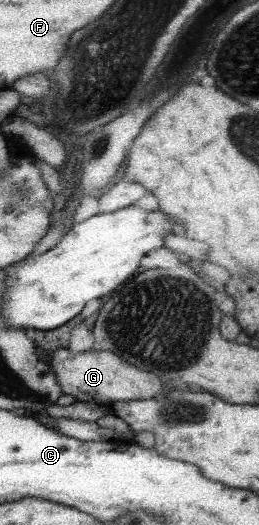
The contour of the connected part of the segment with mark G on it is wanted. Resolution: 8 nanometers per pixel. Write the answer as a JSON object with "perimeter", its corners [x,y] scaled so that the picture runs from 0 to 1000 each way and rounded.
{"perimeter":[[[251,661],[205,669],[197,691],[208,716],[239,752],[274,752],[290,764],[359,766],[398,773],[432,764],[598,760],[629,749],[629,730],[598,714],[568,714],[502,691],[459,684],[421,669],[344,665],[297,676],[274,676]]]}

